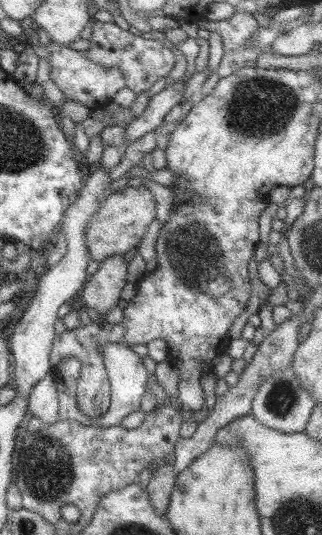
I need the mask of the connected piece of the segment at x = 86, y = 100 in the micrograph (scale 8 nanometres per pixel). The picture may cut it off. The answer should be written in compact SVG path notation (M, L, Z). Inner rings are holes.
M31 44L34 55L40 60L48 61L49 78L54 82L64 98L60 100L60 105L64 102L80 102L92 113L97 113L98 110L104 109L107 103L111 102L112 95L118 90L124 88L124 77L120 69L106 68L95 64L86 55L86 52L76 52L66 46L57 46L56 44L46 44L39 46Z

